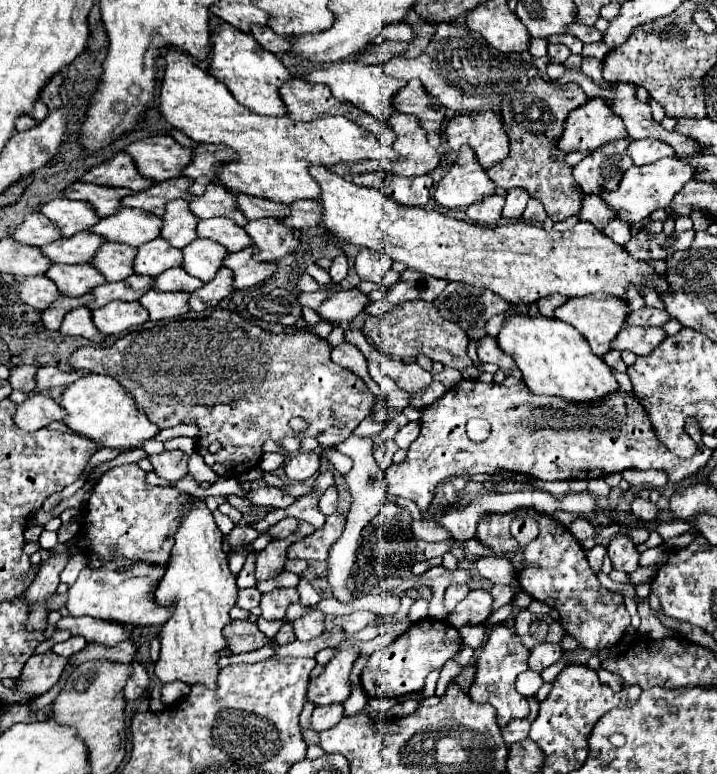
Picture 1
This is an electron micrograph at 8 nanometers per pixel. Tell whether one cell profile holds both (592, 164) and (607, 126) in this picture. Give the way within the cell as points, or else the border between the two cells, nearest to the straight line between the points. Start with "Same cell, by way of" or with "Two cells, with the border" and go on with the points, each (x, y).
Two cells, with the border (589, 153), (594, 152), (594, 150), (598, 150), (598, 148), (601, 148), (602, 146), (608, 145), (610, 142), (617, 142), (623, 139), (629, 139)

